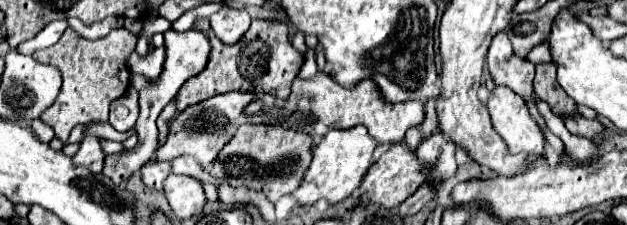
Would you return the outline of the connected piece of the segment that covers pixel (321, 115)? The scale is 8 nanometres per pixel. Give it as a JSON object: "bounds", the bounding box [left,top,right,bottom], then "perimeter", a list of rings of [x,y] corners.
{"bounds":[154,73,424,167],"perimeter":[[[316,73],[316,77],[308,79],[308,81],[300,81],[296,79],[294,81],[294,87],[292,87],[292,95],[290,99],[282,101],[282,99],[276,99],[272,95],[266,95],[266,93],[250,93],[250,91],[230,91],[230,93],[222,93],[222,95],[214,95],[212,99],[206,99],[206,101],[200,101],[200,105],[190,105],[190,109],[184,109],[180,113],[176,113],[176,119],[170,119],[168,121],[168,135],[166,135],[166,141],[162,145],[158,145],[156,149],[156,157],[154,161],[172,161],[176,157],[182,157],[182,155],[190,155],[194,157],[202,167],[208,167],[218,151],[232,139],[232,135],[236,133],[236,129],[244,123],[282,123],[284,127],[290,127],[290,129],[296,129],[296,131],[304,131],[308,133],[312,139],[320,139],[328,133],[328,127],[334,127],[334,129],[348,129],[348,127],[354,127],[354,125],[364,125],[370,133],[370,137],[378,143],[378,145],[384,145],[384,143],[390,143],[390,145],[396,145],[400,141],[404,141],[404,135],[410,127],[416,127],[420,125],[420,121],[424,121],[424,103],[422,101],[406,101],[406,103],[396,103],[396,105],[388,105],[380,99],[380,95],[376,93],[376,87],[372,81],[362,81],[358,83],[354,89],[344,89],[342,85],[338,85],[332,77],[324,75],[324,73]]]}

